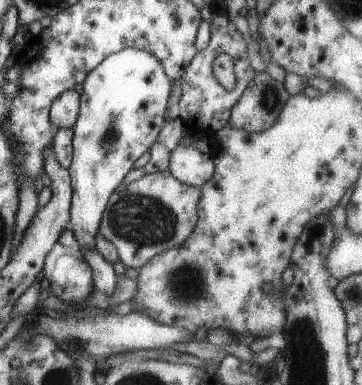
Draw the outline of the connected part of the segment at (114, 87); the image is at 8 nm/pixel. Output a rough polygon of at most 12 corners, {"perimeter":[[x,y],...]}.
{"perimeter":[[128,47],[82,83],[70,224],[95,248],[108,199],[162,130],[173,82]]}

